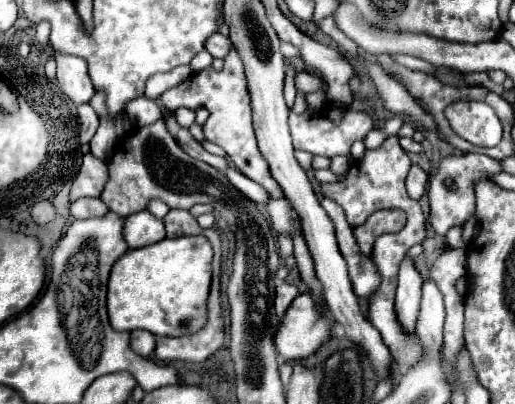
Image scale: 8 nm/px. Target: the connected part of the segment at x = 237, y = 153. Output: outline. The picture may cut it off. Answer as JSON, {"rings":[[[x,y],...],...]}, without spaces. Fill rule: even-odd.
{"rings":[[[233,46],[229,50],[229,54],[223,58],[221,70],[215,70],[213,66],[209,66],[209,68],[193,74],[185,82],[169,88],[161,96],[161,104],[167,112],[175,112],[177,108],[189,108],[189,110],[206,108],[210,115],[202,126],[205,139],[223,148],[229,162],[239,172],[243,172],[245,176],[249,176],[251,180],[255,180],[257,184],[267,188],[267,192],[271,196],[275,196],[275,198],[283,196],[283,190],[269,174],[267,162],[263,160],[263,156],[257,148],[257,140],[255,140],[253,124],[251,124],[251,106],[249,106],[249,92],[247,92],[247,82],[245,82],[245,74],[243,74],[243,64]]]}

